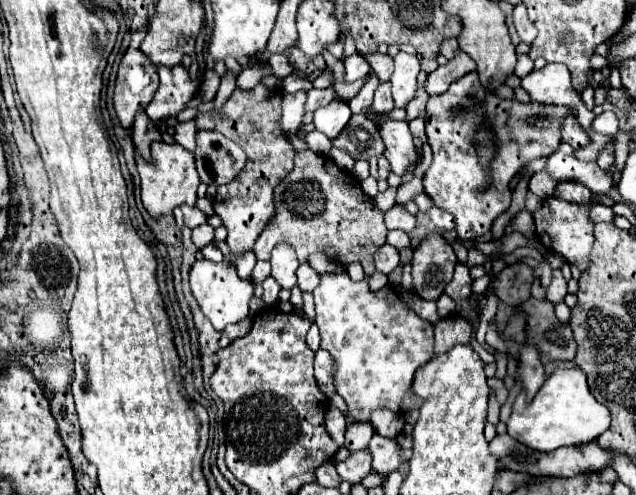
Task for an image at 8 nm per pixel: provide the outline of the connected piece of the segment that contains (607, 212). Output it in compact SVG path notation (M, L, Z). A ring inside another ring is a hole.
M591 206L591 212L589 212L589 218L597 224L597 222L611 222L613 220L613 210L609 206Z

